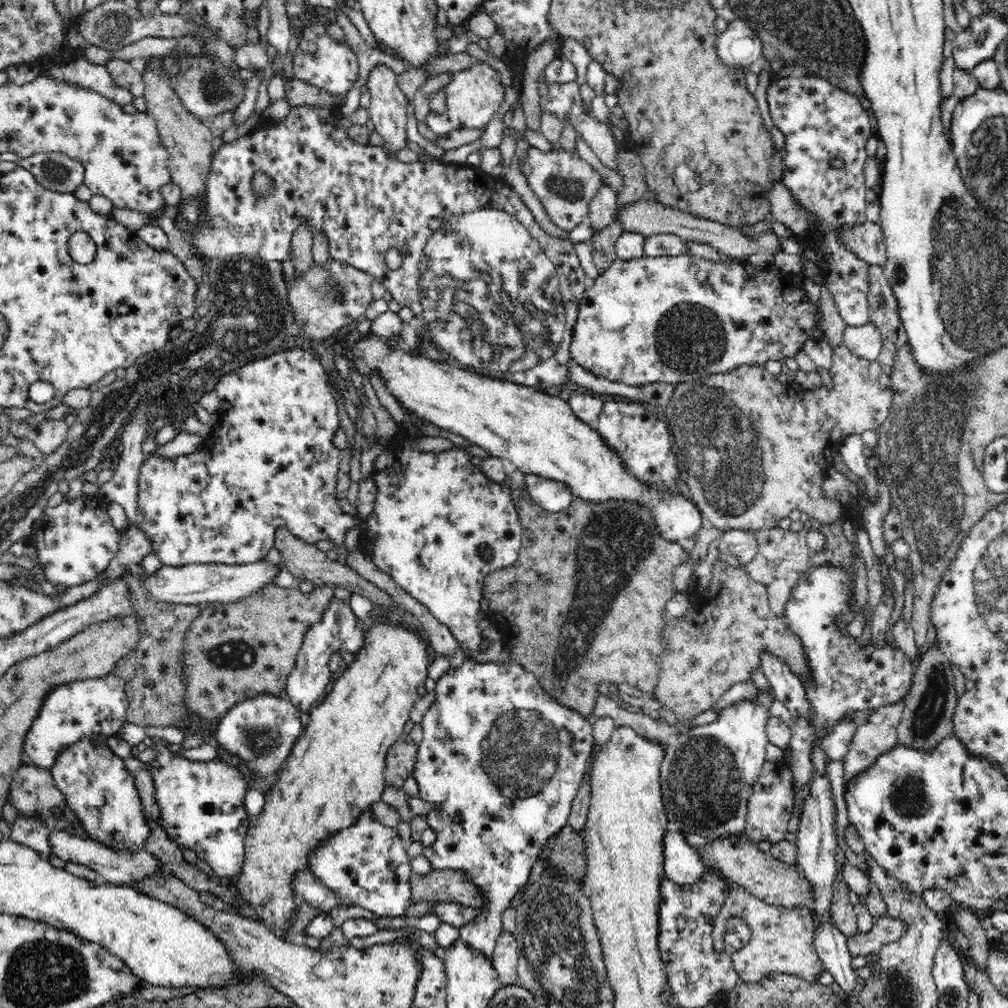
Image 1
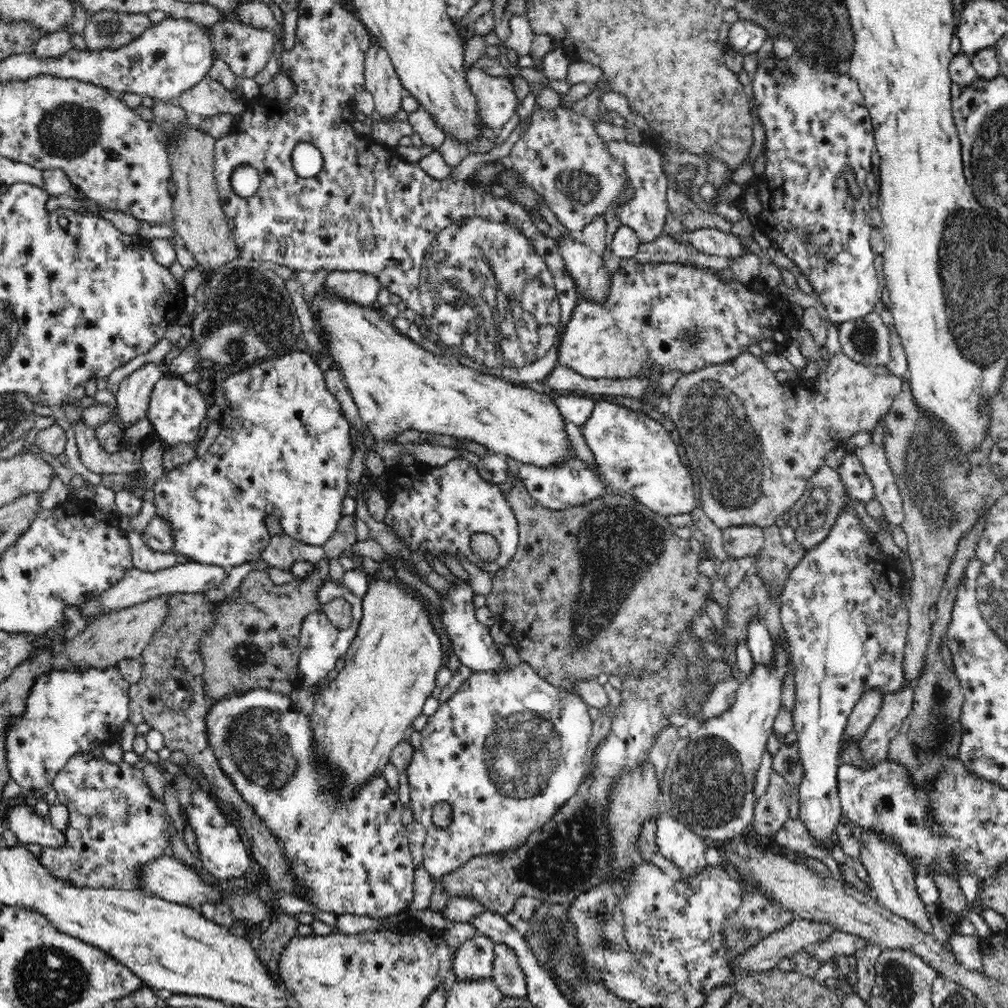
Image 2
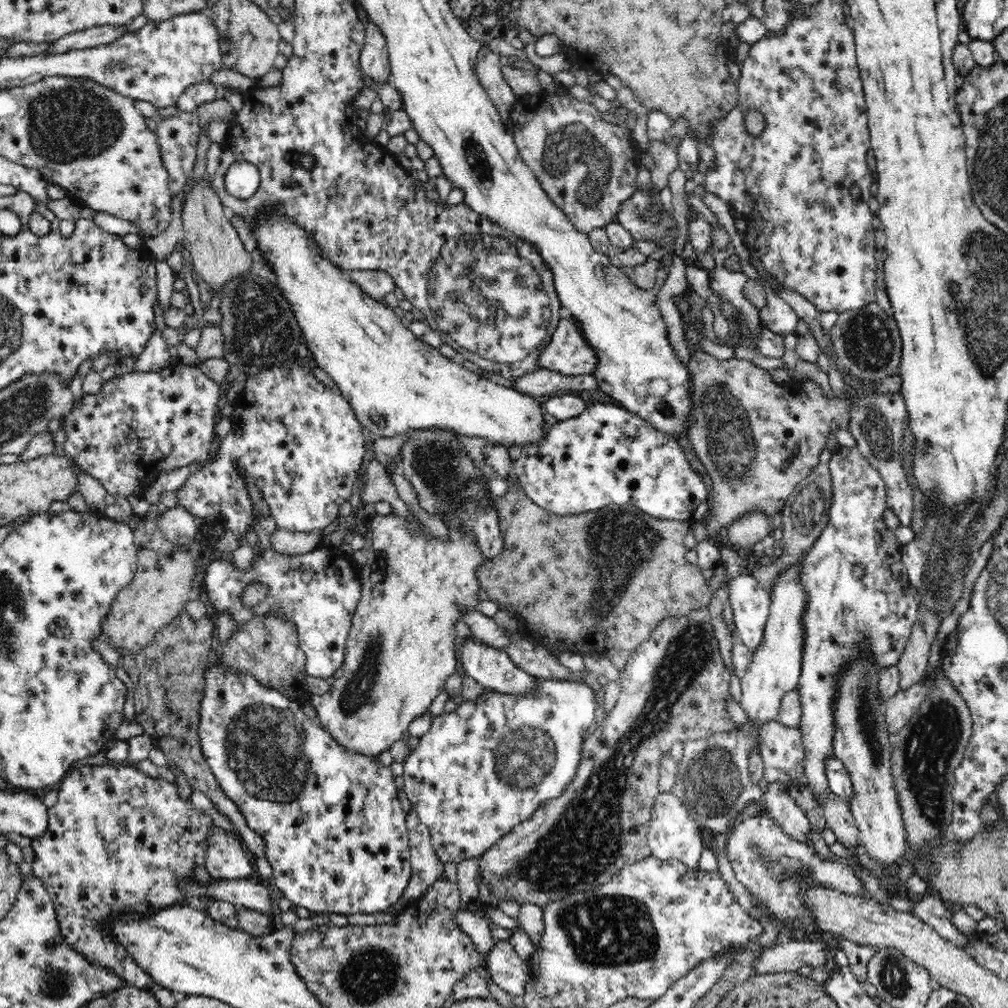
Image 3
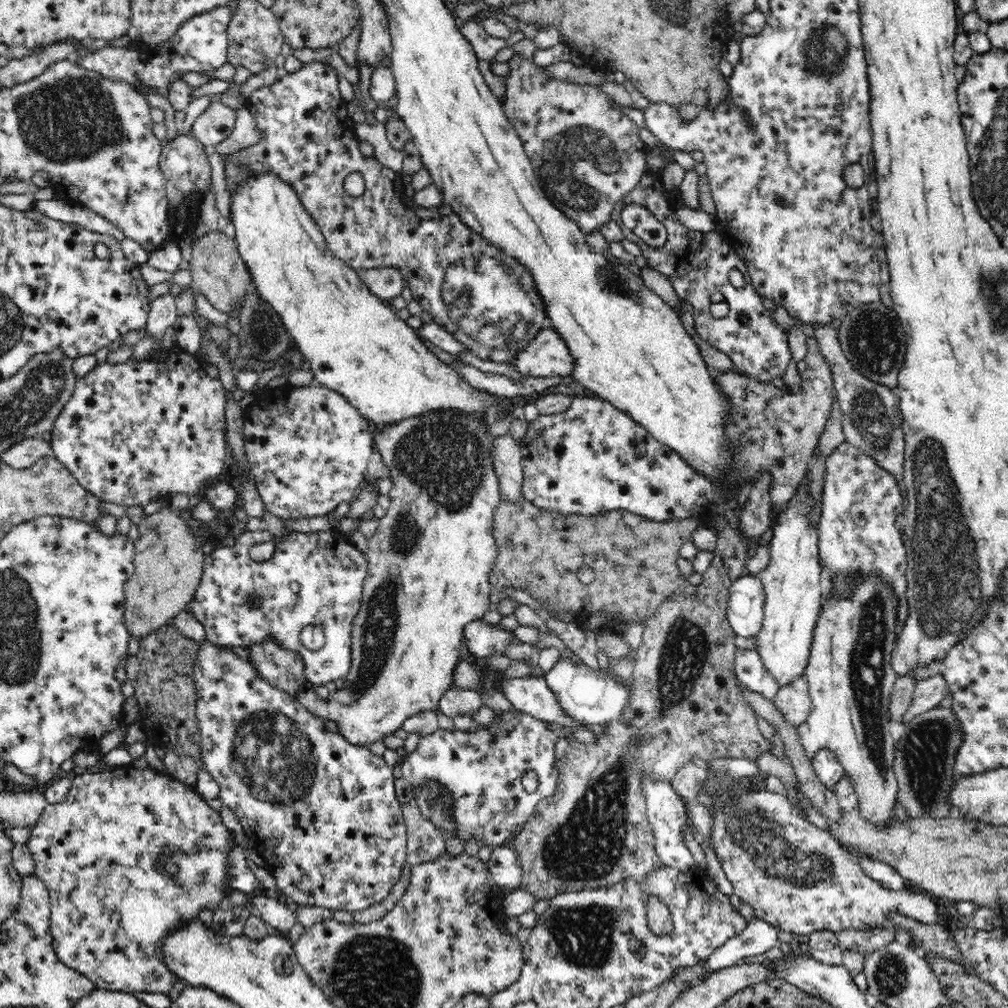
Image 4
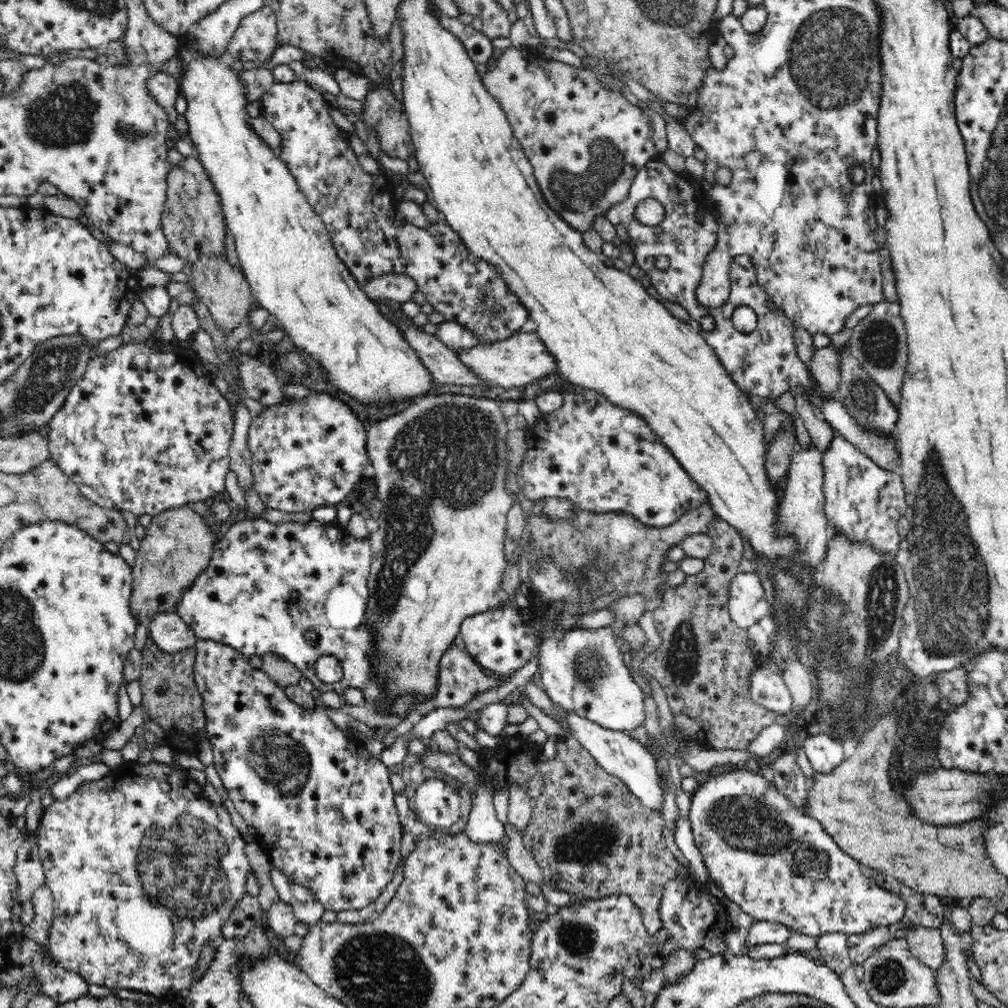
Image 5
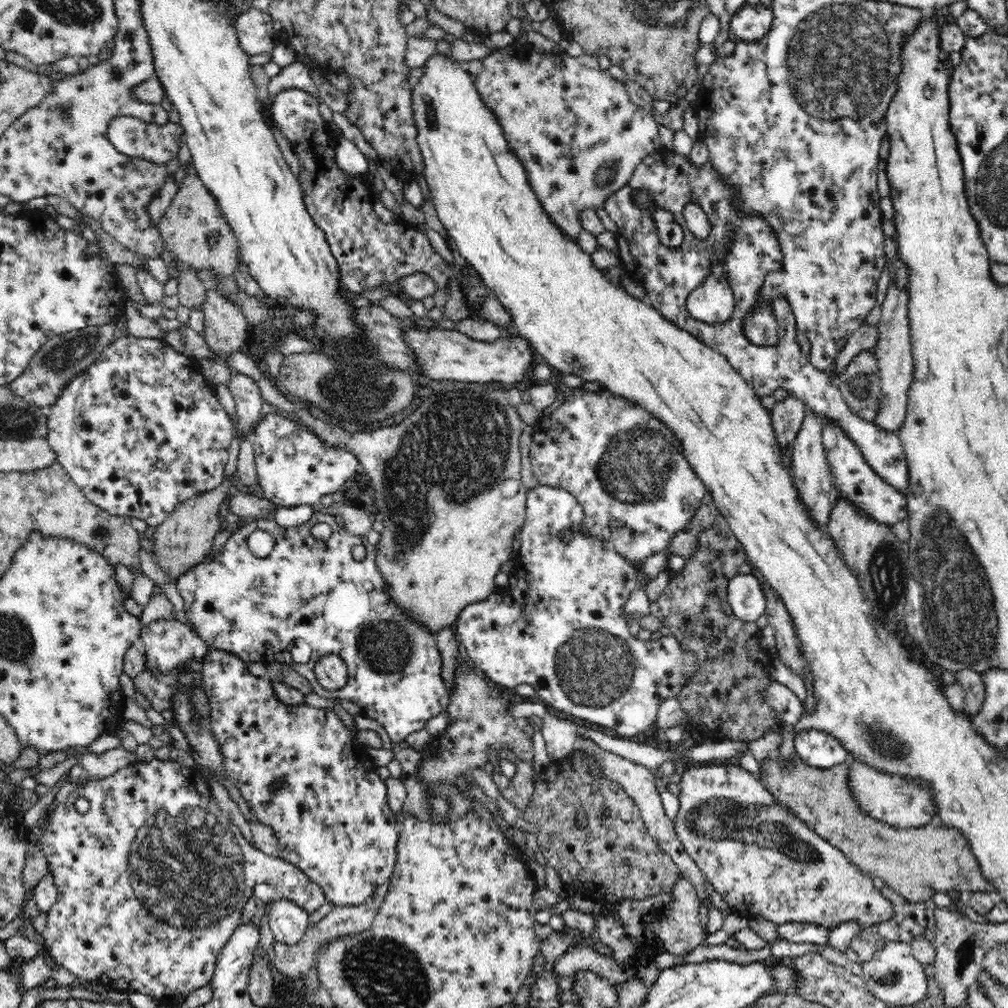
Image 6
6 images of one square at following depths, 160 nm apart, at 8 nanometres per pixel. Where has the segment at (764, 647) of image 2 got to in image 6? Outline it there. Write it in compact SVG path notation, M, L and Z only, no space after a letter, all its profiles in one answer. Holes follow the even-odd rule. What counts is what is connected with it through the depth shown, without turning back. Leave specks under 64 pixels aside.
M752 574L737 575L727 584L727 601L740 621L754 624L766 614L767 598L760 582Z

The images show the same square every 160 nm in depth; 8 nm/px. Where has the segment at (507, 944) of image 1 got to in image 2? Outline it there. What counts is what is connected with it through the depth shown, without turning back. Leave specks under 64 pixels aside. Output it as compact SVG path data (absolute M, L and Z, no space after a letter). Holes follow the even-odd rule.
M496 943L494 951L491 981L508 997L526 997L525 974L523 967L519 965L519 957L515 950L504 943Z

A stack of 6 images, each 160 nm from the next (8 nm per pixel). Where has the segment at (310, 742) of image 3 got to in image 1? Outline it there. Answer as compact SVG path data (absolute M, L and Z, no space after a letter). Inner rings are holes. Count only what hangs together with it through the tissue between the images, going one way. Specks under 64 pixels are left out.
M259 695L235 704L215 723L214 735L218 746L233 758L240 758L242 766L251 767L256 786L261 779L272 786L278 778L278 771L284 767L296 740L302 734L300 713L287 698ZM366 810L355 825L340 830L310 856L308 872L342 899L348 899L374 915L403 917L413 903L409 900L411 859L403 846L396 827L380 825L372 810Z

